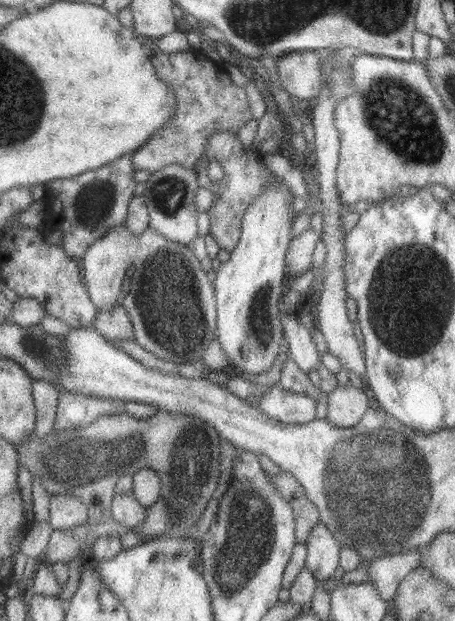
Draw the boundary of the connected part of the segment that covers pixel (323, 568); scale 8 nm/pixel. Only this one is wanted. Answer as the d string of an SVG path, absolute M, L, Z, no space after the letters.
M320 522L310 529L304 542L304 567L316 580L326 581L338 564L340 544Z

